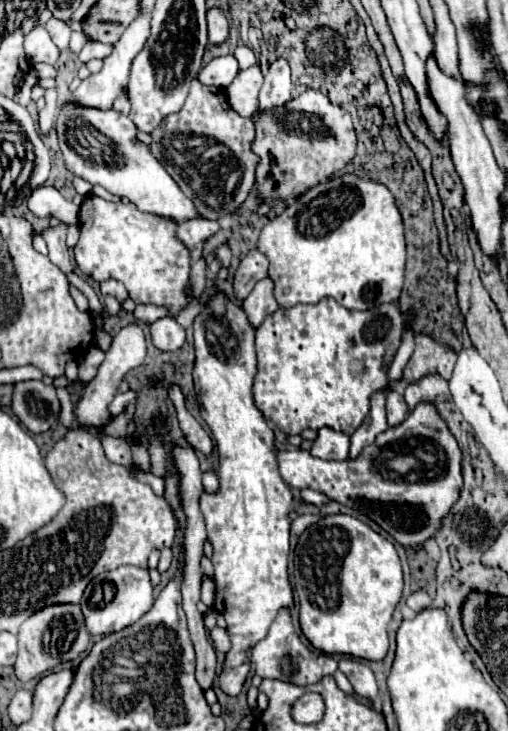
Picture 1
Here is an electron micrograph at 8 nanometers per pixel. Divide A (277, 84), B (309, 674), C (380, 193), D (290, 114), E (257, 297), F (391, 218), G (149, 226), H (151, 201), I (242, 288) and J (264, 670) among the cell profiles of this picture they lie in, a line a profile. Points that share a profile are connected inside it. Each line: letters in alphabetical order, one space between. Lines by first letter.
A
B J
C F
D
E
G
H
I

